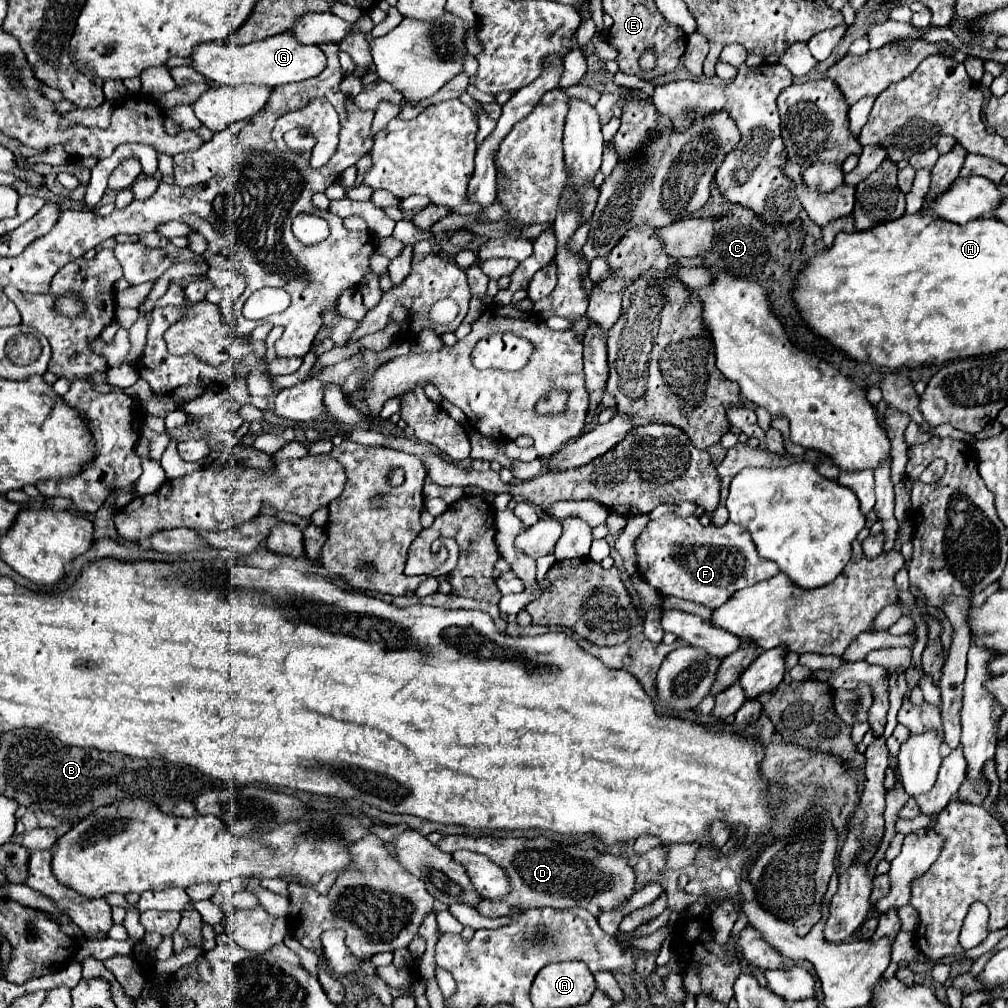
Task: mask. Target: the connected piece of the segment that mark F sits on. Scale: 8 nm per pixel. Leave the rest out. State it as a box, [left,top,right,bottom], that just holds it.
[633,515,779,609]

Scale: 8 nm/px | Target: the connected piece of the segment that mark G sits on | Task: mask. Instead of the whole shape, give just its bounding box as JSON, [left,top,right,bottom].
[191,33,327,87]

